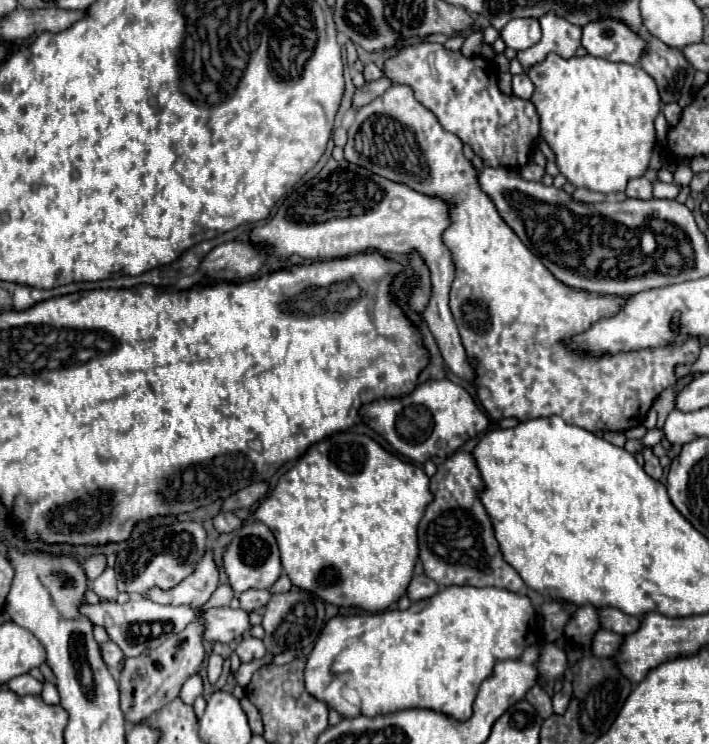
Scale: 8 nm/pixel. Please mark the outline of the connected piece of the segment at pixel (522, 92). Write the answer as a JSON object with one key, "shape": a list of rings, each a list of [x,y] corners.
{"shape":[[[525,72],[513,76],[513,94],[517,98],[523,98],[523,100],[531,98],[531,94],[533,94],[533,82],[529,80],[529,76]]]}

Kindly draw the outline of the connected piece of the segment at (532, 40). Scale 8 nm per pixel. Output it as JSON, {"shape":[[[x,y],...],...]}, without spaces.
{"shape":[[[517,18],[511,20],[503,30],[501,30],[501,38],[503,42],[513,48],[513,50],[527,50],[533,44],[537,44],[541,40],[541,28],[539,28],[539,20],[525,20],[525,18]]]}

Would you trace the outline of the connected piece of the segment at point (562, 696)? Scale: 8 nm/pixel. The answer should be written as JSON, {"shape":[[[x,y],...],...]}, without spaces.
{"shape":[[[569,680],[563,684],[563,688],[561,688],[561,692],[557,692],[555,696],[553,696],[553,712],[555,714],[563,714],[565,712],[565,708],[567,708],[567,704],[569,704],[569,700],[571,700],[571,694],[573,694],[573,690],[571,690],[571,684],[569,684]]]}

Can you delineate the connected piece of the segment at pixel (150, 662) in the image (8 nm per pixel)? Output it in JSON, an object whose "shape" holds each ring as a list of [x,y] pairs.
{"shape":[[[227,582],[219,584],[219,588],[211,594],[211,598],[199,610],[197,618],[187,628],[183,628],[179,634],[173,634],[159,648],[125,660],[123,670],[119,674],[119,692],[121,692],[121,710],[125,712],[125,718],[131,724],[139,724],[145,716],[151,716],[155,710],[163,708],[165,704],[169,704],[169,700],[177,698],[179,690],[181,690],[181,684],[193,672],[201,670],[201,662],[205,658],[205,652],[203,652],[205,624],[203,624],[201,612],[211,610],[211,608],[219,608],[219,606],[229,606],[233,596],[235,596],[235,592]]]}

